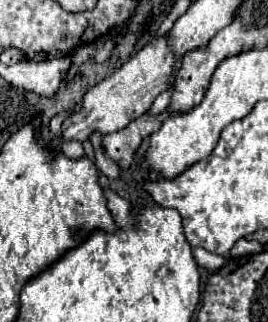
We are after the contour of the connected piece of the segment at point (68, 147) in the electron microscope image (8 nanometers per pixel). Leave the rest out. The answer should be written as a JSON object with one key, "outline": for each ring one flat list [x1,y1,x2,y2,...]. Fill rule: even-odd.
{"outline":[[63,142,61,146,61,152,71,158,71,160,79,160,85,156,85,150,83,150,83,144,81,142]]}

